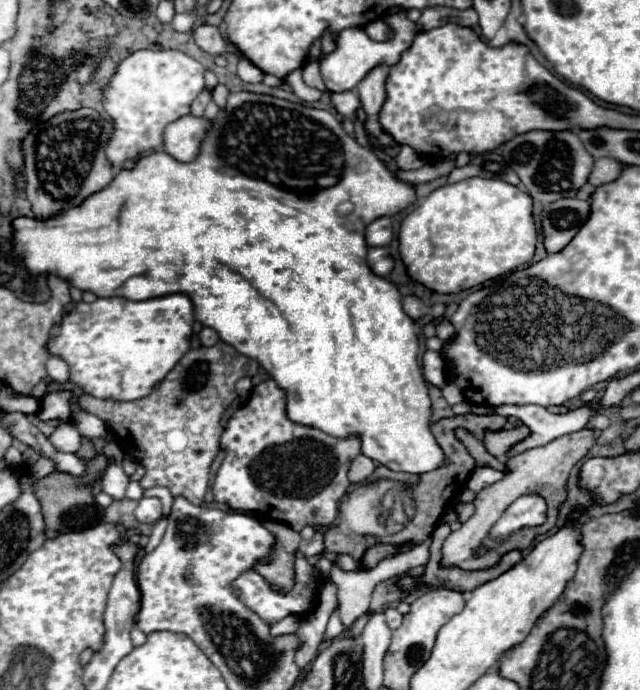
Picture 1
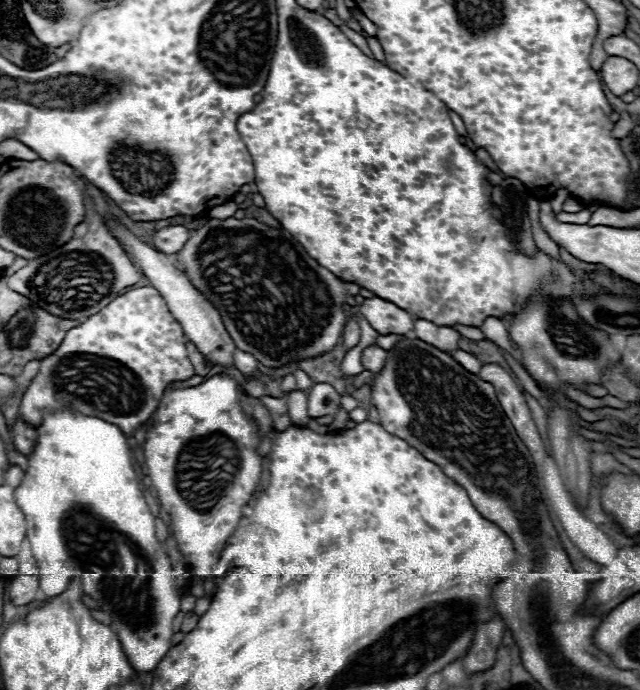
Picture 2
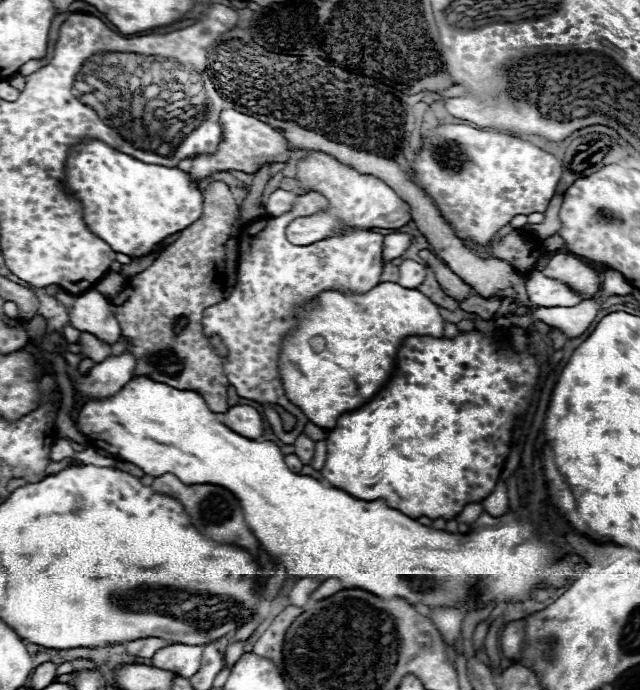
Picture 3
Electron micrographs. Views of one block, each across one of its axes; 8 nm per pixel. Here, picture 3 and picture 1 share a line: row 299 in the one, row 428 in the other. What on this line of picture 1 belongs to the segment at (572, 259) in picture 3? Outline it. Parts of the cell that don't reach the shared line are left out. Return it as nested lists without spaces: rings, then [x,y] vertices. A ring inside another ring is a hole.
[[[582,428],[578,432],[572,432],[572,434],[566,434],[566,436],[560,436],[556,440],[552,440],[550,444],[546,446],[538,446],[538,448],[532,448],[524,454],[518,454],[514,458],[508,460],[508,474],[498,480],[496,484],[484,488],[482,492],[476,494],[474,498],[474,506],[476,506],[476,512],[474,516],[464,522],[460,526],[458,532],[452,532],[444,546],[442,546],[442,564],[444,566],[460,566],[464,570],[478,570],[478,568],[488,568],[488,566],[494,566],[498,564],[500,556],[506,554],[508,550],[524,550],[532,544],[532,540],[538,536],[538,534],[544,534],[548,532],[554,524],[556,524],[556,518],[558,518],[558,506],[564,502],[566,498],[566,492],[564,492],[564,484],[566,484],[566,478],[570,474],[570,470],[574,468],[574,464],[584,458],[588,454],[588,450],[592,448],[592,444],[596,442],[594,438],[594,430],[590,428]],[[522,494],[538,494],[546,500],[548,504],[548,510],[546,510],[546,522],[542,526],[532,526],[532,528],[522,528],[522,530],[516,530],[514,534],[510,534],[504,542],[500,542],[498,548],[492,548],[492,550],[484,550],[482,542],[486,538],[486,534],[490,532],[490,528],[498,522],[498,518],[504,514],[504,510],[516,500],[520,498]]]

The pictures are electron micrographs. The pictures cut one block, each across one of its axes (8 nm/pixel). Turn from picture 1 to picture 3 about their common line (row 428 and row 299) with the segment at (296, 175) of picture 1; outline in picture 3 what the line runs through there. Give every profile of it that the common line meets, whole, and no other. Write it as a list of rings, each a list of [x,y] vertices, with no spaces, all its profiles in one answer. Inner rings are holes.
[[[380,282],[366,294],[330,290],[320,294],[316,304],[298,308],[298,326],[284,338],[280,352],[280,374],[286,396],[308,416],[310,422],[324,430],[332,430],[336,420],[350,410],[370,402],[370,398],[390,380],[396,366],[398,348],[408,336],[434,336],[444,332],[444,320],[438,306],[420,290],[404,288],[396,282]]]

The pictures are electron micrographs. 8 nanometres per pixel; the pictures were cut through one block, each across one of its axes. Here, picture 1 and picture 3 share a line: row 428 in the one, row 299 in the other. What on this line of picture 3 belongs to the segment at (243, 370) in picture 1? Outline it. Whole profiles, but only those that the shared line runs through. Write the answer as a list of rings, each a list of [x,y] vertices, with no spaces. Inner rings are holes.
[[[212,182],[204,190],[204,212],[202,218],[198,218],[192,226],[184,228],[176,242],[168,244],[158,258],[148,266],[144,272],[130,278],[130,282],[110,300],[110,308],[116,312],[116,318],[122,328],[122,336],[128,342],[126,350],[136,356],[136,372],[134,376],[148,376],[156,382],[170,384],[174,388],[182,390],[194,390],[198,392],[212,412],[222,414],[228,410],[226,404],[226,390],[228,390],[228,378],[224,374],[224,360],[216,356],[216,352],[210,348],[210,338],[202,334],[202,312],[218,302],[222,302],[222,280],[218,266],[224,264],[224,246],[230,238],[232,222],[238,218],[238,204],[232,198],[230,188],[224,182]]]

